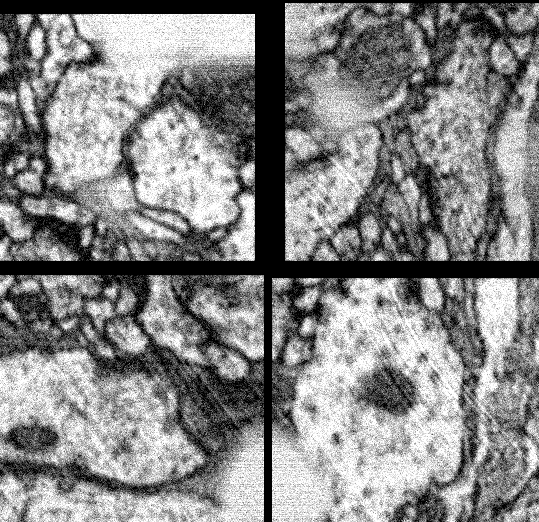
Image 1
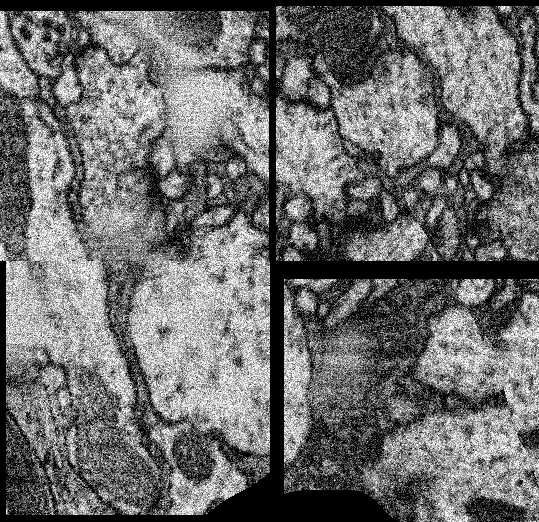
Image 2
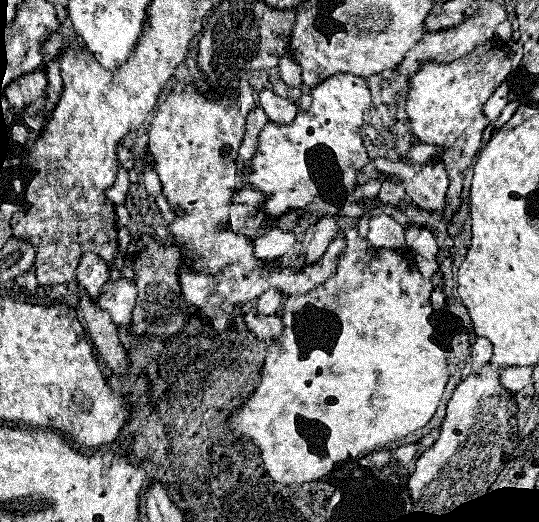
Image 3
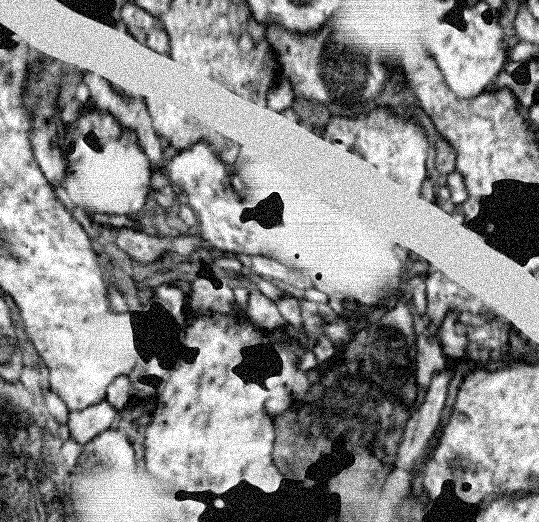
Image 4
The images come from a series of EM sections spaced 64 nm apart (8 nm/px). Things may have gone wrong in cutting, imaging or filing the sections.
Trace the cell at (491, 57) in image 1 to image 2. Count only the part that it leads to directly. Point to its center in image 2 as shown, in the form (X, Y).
(65, 86)

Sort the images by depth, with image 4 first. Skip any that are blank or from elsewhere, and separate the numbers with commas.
4, 3, 2, 1

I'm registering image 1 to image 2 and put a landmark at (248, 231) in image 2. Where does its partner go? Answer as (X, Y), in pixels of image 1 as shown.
(352, 287)

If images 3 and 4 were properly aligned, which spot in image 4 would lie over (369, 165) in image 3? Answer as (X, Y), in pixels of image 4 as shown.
(202, 239)

